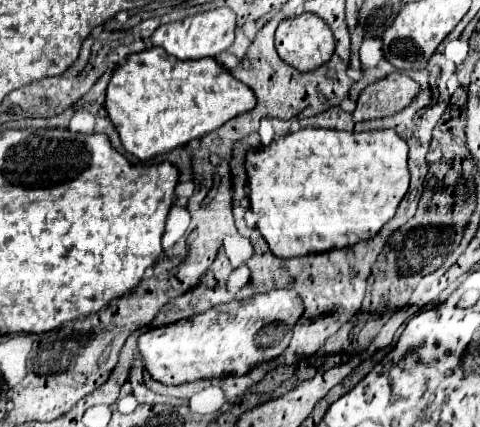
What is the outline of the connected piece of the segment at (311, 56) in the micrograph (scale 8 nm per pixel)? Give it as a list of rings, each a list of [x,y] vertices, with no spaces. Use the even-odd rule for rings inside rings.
[[[300,14],[292,20],[284,20],[278,30],[276,30],[276,50],[280,54],[280,58],[294,66],[300,72],[312,72],[318,66],[322,66],[324,62],[328,62],[334,54],[334,38],[332,38],[332,30],[328,30],[328,24],[316,16],[316,14]]]

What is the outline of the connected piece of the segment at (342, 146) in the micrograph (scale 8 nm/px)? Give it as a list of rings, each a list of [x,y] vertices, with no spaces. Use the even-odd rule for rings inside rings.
[[[302,128],[298,132],[290,132],[284,138],[274,140],[270,146],[248,152],[246,156],[250,202],[252,210],[260,216],[258,230],[278,258],[320,254],[374,238],[378,230],[394,218],[398,204],[408,190],[410,174],[406,160],[408,144],[394,130],[338,132]]]

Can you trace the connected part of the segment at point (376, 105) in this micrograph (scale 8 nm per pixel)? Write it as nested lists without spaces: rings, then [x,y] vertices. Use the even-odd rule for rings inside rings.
[[[392,72],[384,80],[370,84],[358,98],[358,106],[352,114],[354,122],[376,120],[388,114],[396,114],[410,106],[418,96],[420,84],[404,72]]]

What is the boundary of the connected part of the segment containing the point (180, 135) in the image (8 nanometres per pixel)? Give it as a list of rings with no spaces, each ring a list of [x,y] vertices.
[[[156,46],[128,56],[128,60],[114,70],[106,90],[106,112],[126,152],[140,160],[186,146],[190,140],[210,134],[228,120],[250,112],[254,106],[256,96],[250,86],[236,80],[214,58],[180,62]]]

